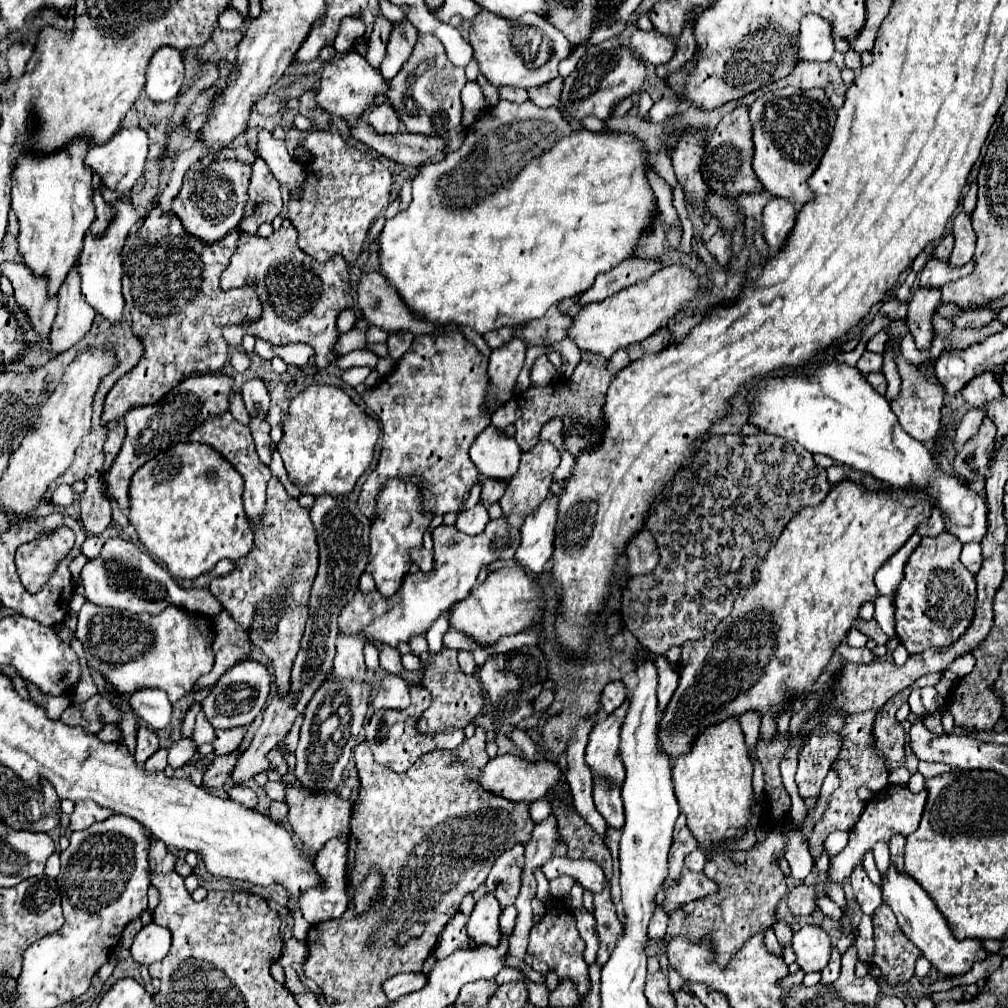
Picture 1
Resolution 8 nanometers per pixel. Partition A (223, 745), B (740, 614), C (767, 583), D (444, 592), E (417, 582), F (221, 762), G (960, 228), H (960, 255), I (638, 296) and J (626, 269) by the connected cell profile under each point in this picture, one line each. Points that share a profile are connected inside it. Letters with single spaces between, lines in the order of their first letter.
A
B C
D E
F
G H
I
J

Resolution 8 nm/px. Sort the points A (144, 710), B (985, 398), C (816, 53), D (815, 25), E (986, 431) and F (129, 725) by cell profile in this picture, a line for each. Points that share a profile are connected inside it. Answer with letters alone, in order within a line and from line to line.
A
B
C D
E
F

